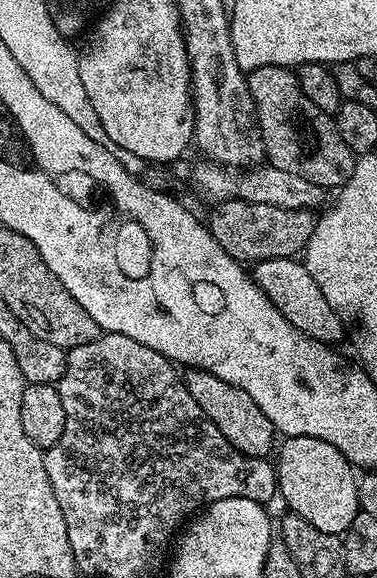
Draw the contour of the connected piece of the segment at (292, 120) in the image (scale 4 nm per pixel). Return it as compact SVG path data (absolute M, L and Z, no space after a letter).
M284 65L260 67L249 70L246 82L256 103L269 164L280 171L292 171L292 175L300 175L327 191L345 185L354 170L356 154L340 136L337 120L308 99L297 72Z

